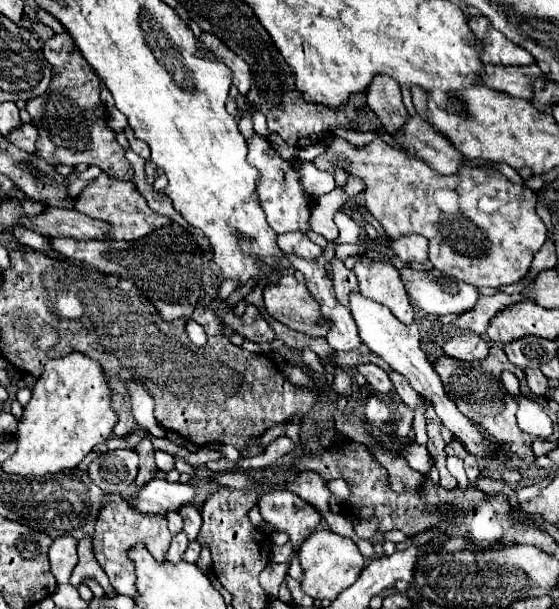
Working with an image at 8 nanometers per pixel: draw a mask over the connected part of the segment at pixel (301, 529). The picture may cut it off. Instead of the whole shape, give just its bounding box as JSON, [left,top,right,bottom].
[258,491,322,563]

